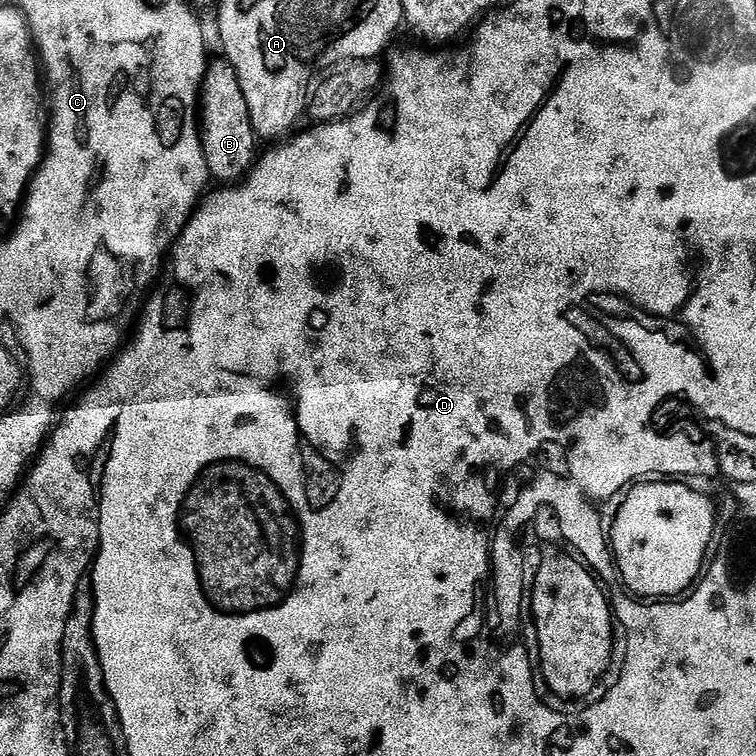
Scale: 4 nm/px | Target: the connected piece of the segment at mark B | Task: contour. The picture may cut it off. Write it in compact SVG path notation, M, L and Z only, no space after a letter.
M217 58L208 65L200 87L198 127L209 177L221 180L219 183L224 186L239 185L258 159L258 137L248 116L246 94L242 94L238 74L229 60Z

